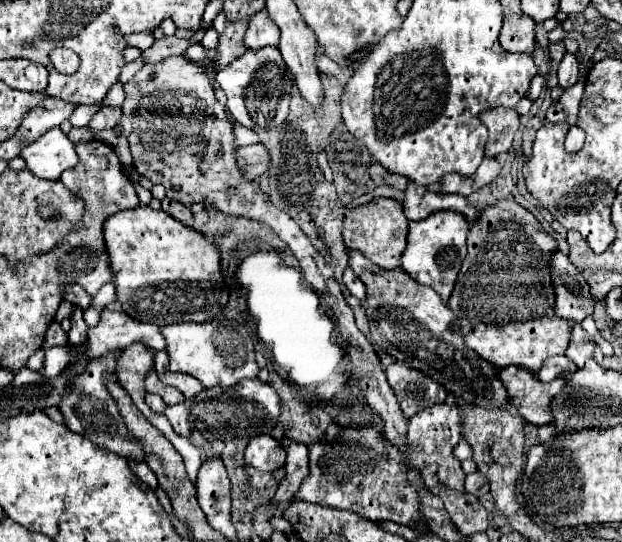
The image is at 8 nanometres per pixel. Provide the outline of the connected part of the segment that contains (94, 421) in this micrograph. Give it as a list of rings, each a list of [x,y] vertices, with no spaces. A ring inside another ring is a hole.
[[[115,349],[115,351],[109,351],[109,353],[101,355],[99,359],[95,359],[87,367],[85,375],[81,375],[73,381],[71,393],[63,395],[59,411],[63,413],[65,425],[71,431],[75,431],[79,435],[85,435],[91,443],[95,443],[95,445],[99,445],[107,451],[113,451],[113,453],[117,453],[125,459],[133,459],[135,463],[143,463],[145,461],[143,445],[131,431],[127,431],[127,425],[125,425],[125,419],[119,413],[117,401],[107,391],[107,381],[117,377],[117,359],[119,359],[121,353],[123,353],[123,349]]]

